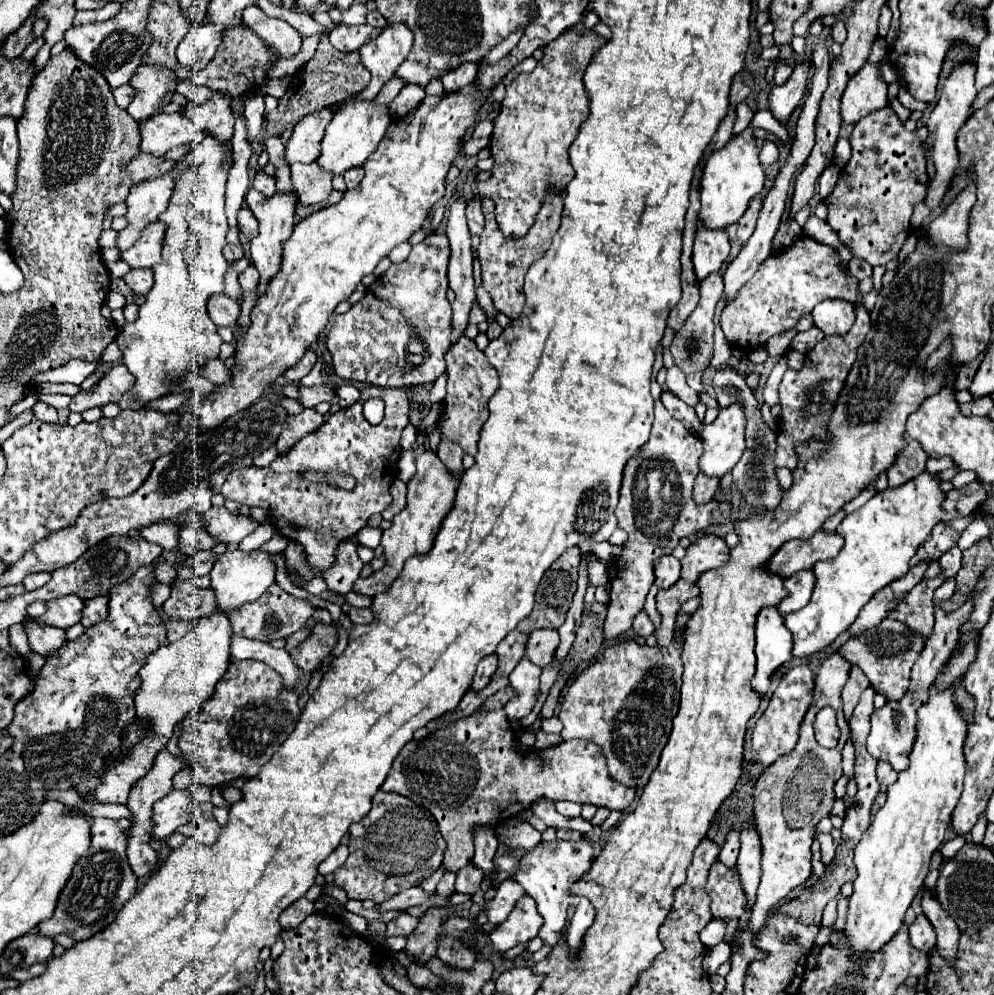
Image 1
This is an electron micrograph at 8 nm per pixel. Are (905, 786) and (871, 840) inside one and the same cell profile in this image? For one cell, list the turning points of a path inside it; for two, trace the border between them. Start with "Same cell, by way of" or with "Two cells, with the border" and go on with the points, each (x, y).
Same cell, by way of (892, 815)

